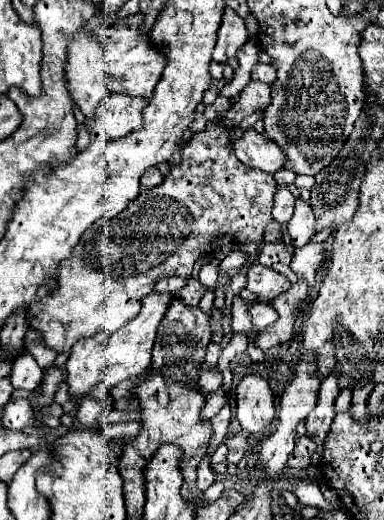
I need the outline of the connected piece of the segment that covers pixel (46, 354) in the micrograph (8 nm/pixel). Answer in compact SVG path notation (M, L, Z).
M29 331L25 339L27 339L27 343L29 343L29 351L31 351L31 355L35 357L35 361L39 363L39 367L41 367L43 371L45 371L47 367L51 367L51 363L53 363L55 357L57 357L57 353L55 353L55 351L49 351L45 345L37 343L39 335L37 335L35 331Z

